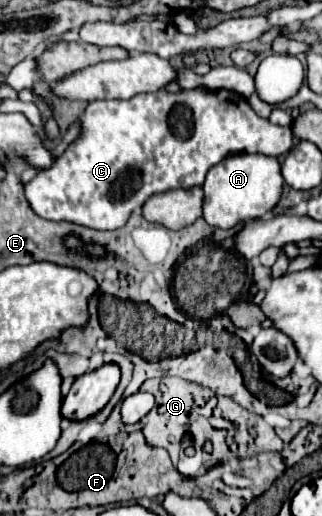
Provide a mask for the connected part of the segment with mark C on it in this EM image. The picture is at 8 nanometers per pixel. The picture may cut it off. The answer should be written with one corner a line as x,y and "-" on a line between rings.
183,90
137,94
129,100
93,100
77,118
79,138
51,164
39,172
27,186
25,194
31,208
47,220
69,220
95,230
121,228
129,214
143,202
165,190
201,186
207,170
233,154
281,156
293,146
289,126
277,126
257,116
241,94
229,90

